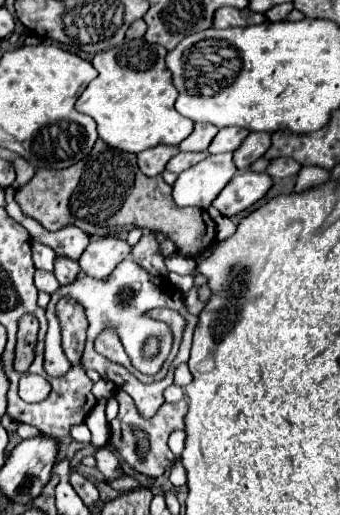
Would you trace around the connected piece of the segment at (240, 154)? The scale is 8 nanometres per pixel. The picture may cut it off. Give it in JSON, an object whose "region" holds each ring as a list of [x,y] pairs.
{"region":[[[249,133],[249,139],[241,143],[241,147],[233,153],[233,161],[239,171],[249,169],[261,155],[267,153],[271,147],[271,135],[269,133]]]}

